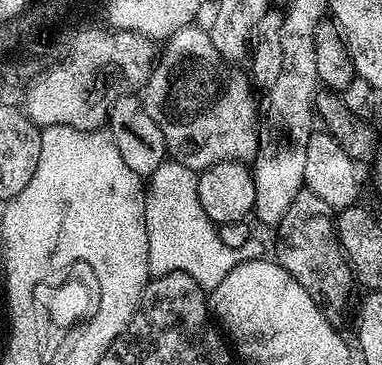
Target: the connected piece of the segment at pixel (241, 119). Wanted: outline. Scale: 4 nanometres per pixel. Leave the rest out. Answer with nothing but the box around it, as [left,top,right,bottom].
[140,24,260,171]

